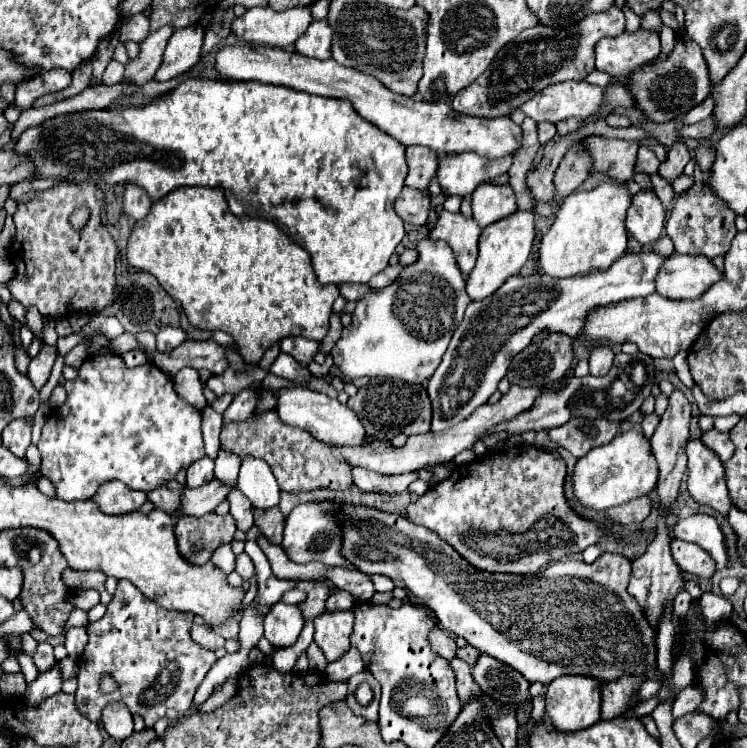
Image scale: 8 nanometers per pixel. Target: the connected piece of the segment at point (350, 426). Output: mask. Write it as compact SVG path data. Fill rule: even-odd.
M291 386L291 388L281 388L277 390L277 412L281 414L281 420L289 426L297 426L303 428L307 432L311 432L317 440L325 442L325 444L337 444L337 446L361 446L367 444L371 440L371 436L367 436L363 424L359 422L357 414L347 408L345 404L341 404L337 398L329 398L321 392L313 392L305 386Z

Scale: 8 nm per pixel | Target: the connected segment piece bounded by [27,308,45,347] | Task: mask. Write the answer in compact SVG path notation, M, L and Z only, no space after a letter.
M37 308L27 310L27 326L39 338L41 347L45 346L45 340L43 340L43 316L37 312Z

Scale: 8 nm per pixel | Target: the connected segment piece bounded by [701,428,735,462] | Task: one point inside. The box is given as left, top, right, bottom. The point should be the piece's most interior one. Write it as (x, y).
(721, 443)

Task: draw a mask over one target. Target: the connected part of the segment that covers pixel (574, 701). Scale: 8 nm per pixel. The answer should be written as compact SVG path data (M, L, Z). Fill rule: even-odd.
M559 676L547 686L547 716L563 732L577 732L601 720L601 682L589 676Z

